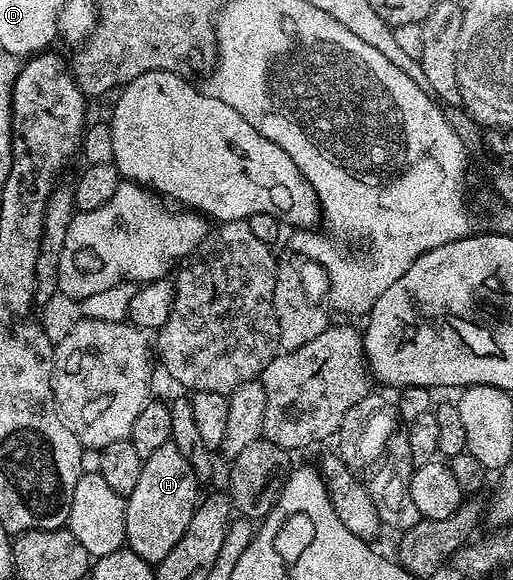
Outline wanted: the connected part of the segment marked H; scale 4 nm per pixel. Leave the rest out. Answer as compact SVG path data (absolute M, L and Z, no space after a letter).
M171 442L162 444L158 452L144 459L144 467L138 476L138 485L134 492L126 495L124 511L126 512L127 549L138 552L142 560L153 564L166 560L170 548L182 540L182 532L190 528L190 520L198 505L196 498L198 479L187 456Z

